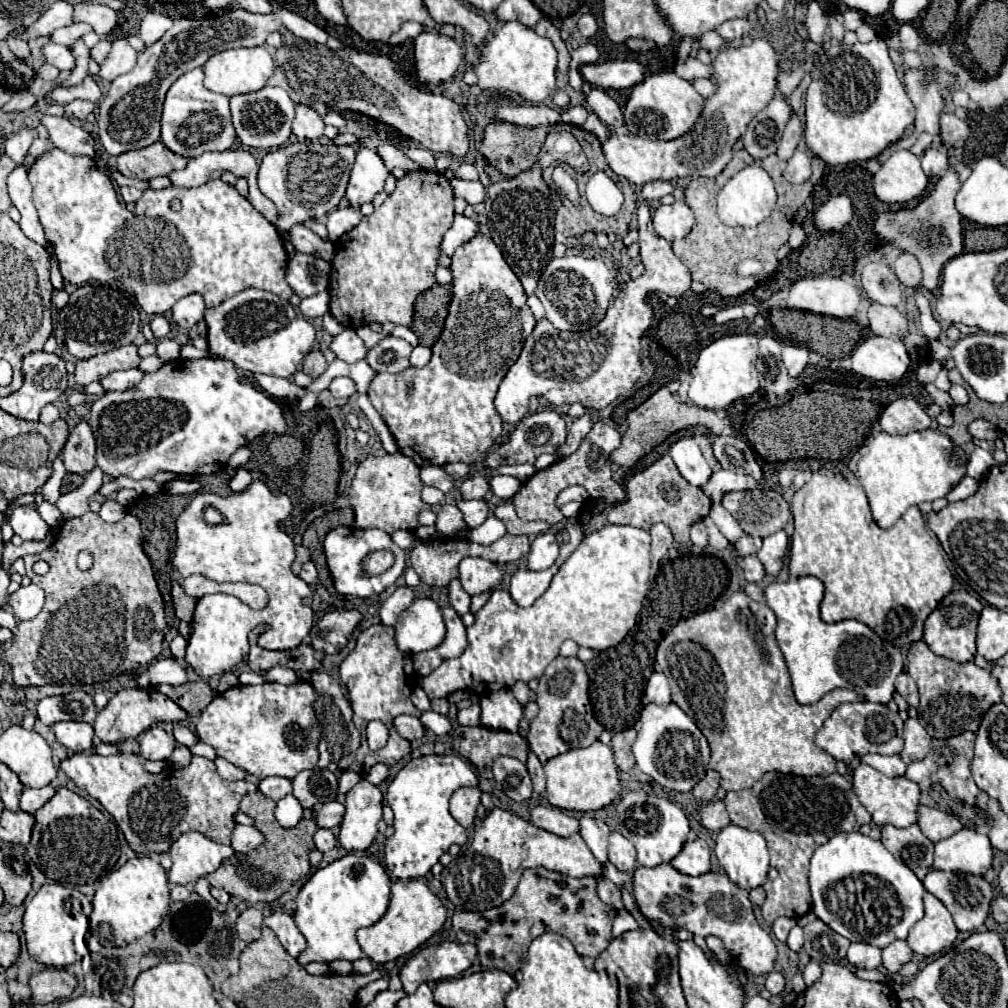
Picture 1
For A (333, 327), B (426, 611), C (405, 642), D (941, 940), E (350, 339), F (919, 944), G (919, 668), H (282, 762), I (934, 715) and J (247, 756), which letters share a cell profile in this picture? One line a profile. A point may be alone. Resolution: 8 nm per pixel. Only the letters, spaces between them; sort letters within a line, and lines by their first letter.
A
B C
D F
E
G I
H J

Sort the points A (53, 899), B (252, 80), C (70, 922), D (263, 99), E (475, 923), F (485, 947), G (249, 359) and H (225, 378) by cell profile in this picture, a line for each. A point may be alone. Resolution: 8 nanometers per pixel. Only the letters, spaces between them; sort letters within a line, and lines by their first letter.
A C
B
D
E F
G
H

